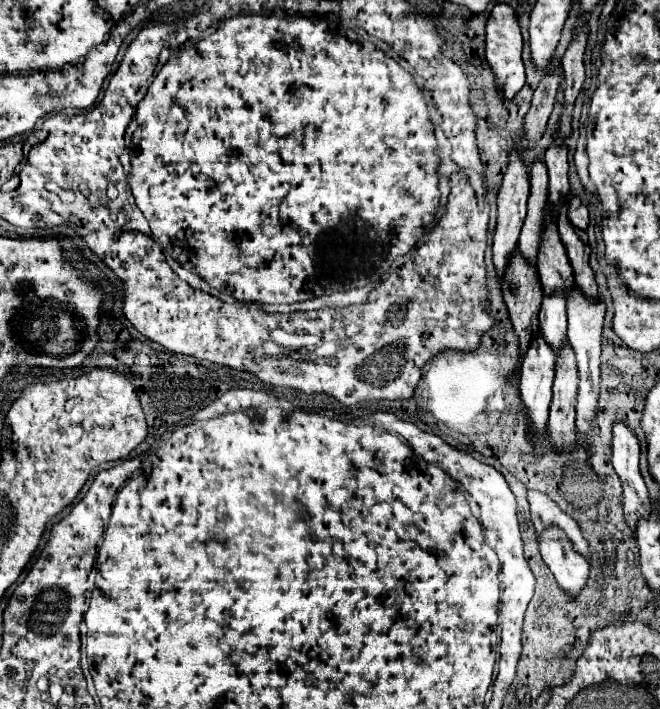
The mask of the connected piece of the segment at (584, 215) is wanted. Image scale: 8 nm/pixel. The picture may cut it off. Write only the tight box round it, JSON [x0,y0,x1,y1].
[568,196,590,230]

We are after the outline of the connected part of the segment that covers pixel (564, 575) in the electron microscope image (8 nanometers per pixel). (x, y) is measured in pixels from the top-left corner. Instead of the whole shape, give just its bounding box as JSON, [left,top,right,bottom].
[538,528,590,596]

